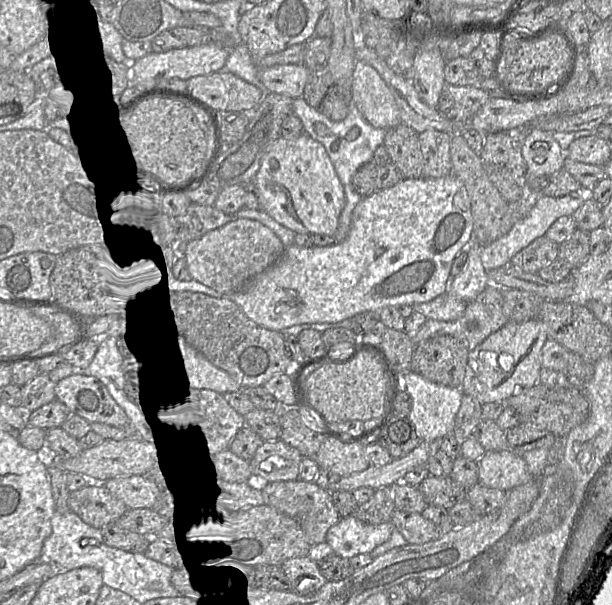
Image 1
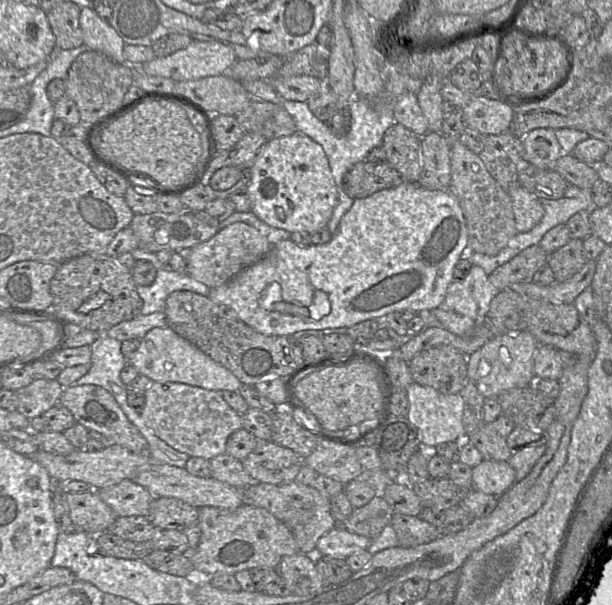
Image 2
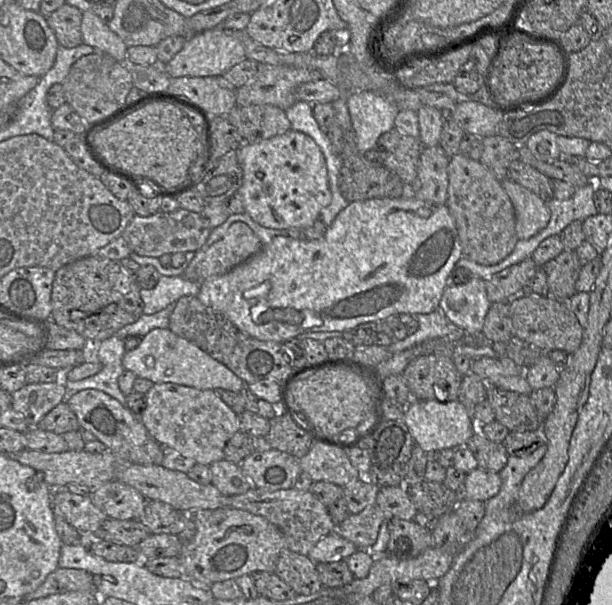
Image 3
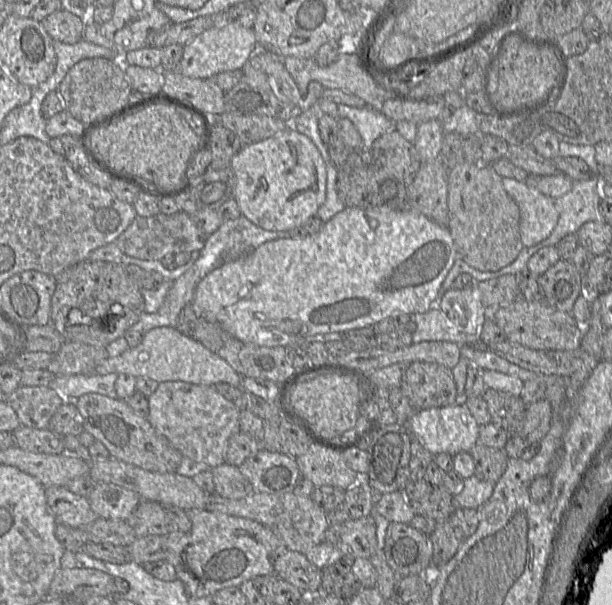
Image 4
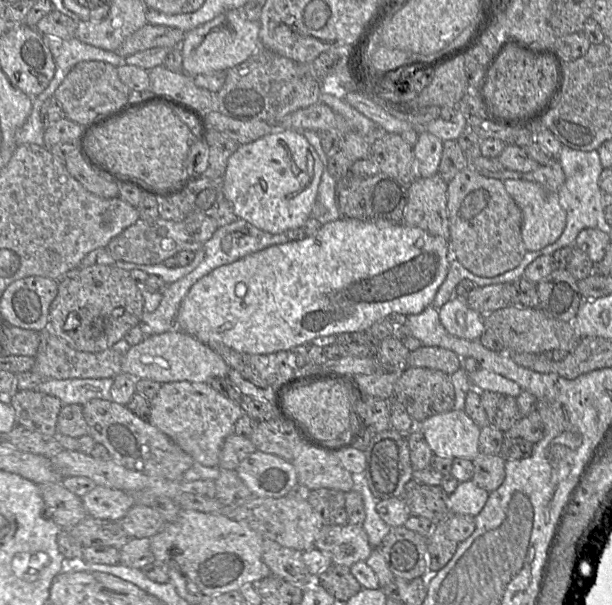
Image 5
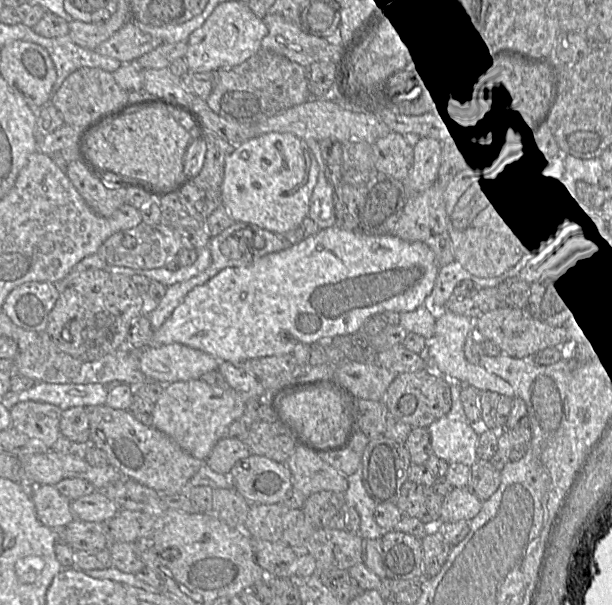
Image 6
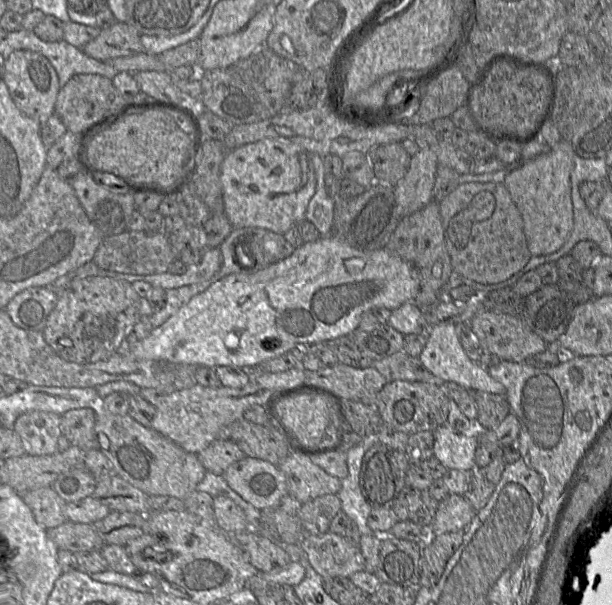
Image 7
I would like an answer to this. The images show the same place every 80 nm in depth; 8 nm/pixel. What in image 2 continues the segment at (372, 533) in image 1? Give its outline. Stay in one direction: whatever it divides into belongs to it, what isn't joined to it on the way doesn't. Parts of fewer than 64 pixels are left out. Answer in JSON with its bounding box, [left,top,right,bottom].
[316,525,373,559]

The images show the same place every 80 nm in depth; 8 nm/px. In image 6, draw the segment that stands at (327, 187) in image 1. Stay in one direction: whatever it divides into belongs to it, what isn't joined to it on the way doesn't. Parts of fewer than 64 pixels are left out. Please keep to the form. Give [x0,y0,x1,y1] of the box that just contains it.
[221,133,318,234]

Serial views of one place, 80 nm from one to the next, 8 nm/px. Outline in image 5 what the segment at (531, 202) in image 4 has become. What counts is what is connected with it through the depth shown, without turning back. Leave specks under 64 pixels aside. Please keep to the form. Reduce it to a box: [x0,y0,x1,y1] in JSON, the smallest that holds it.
[503,179,566,251]

